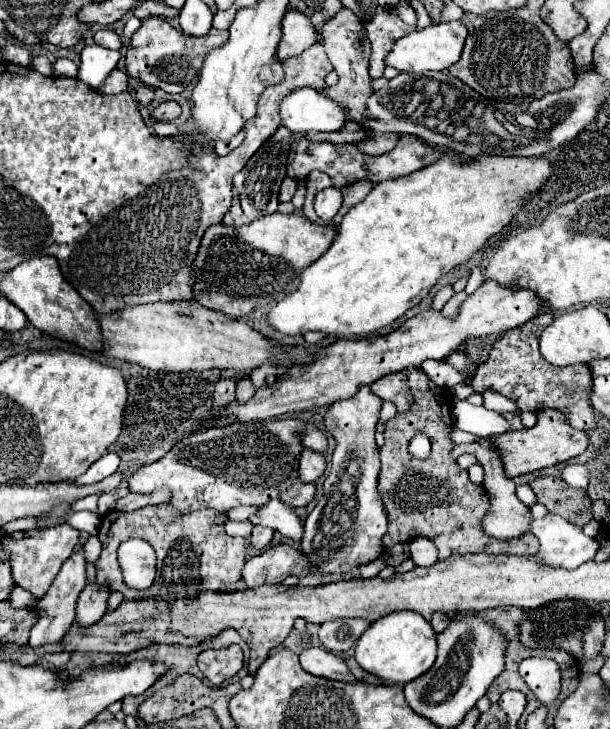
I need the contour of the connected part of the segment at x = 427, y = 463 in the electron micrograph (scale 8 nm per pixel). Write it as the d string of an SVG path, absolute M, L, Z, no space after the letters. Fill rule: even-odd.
M409 368L407 376L413 404L407 412L397 414L385 424L385 446L379 448L379 494L383 498L385 514L389 520L389 530L383 536L383 546L389 550L397 542L409 542L413 538L427 536L439 550L439 562L447 560L453 554L535 554L537 538L533 534L523 534L513 540L497 540L481 532L481 520L485 518L485 512L489 512L489 498L485 496L485 488L471 484L467 470L461 470L457 462L449 460L449 450L453 448L449 442L449 434L453 430L449 388L435 386L421 368ZM417 430L423 430L433 442L431 456L427 460L417 460L407 452L407 444ZM441 488L448 492L443 502Z

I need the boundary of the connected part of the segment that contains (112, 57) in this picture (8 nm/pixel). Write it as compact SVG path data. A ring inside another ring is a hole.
M85 46L81 52L81 66L79 66L79 80L89 84L91 88L99 90L109 72L119 62L119 52L107 50L103 46Z

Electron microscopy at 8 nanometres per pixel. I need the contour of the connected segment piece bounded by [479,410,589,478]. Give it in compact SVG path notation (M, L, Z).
M541 410L537 414L537 424L533 428L513 430L513 432L507 432L501 436L491 436L491 438L481 438L479 444L491 444L503 462L505 476L513 478L519 474L541 470L541 468L565 462L569 458L575 458L585 452L589 440L583 430L575 430L567 424L567 416L563 412Z

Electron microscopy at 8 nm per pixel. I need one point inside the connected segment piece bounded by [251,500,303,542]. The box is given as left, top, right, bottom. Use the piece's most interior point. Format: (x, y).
(277, 515)

